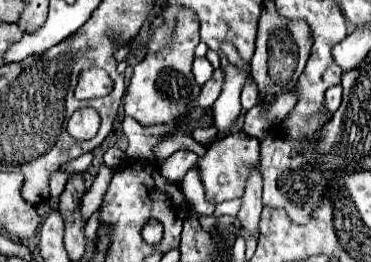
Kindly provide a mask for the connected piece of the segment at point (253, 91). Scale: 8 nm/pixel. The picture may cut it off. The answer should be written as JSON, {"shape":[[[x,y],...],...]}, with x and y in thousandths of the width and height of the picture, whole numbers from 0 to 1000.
{"shape":[[[663,313],[650,351],[652,416],[668,424],[682,412],[695,385],[693,363],[693,328],[682,317]]]}

